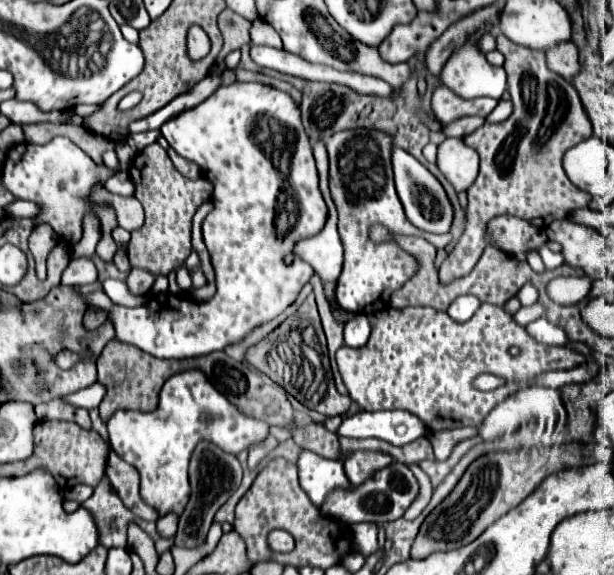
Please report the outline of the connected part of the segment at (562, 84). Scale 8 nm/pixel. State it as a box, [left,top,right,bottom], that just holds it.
[440,35,592,285]

